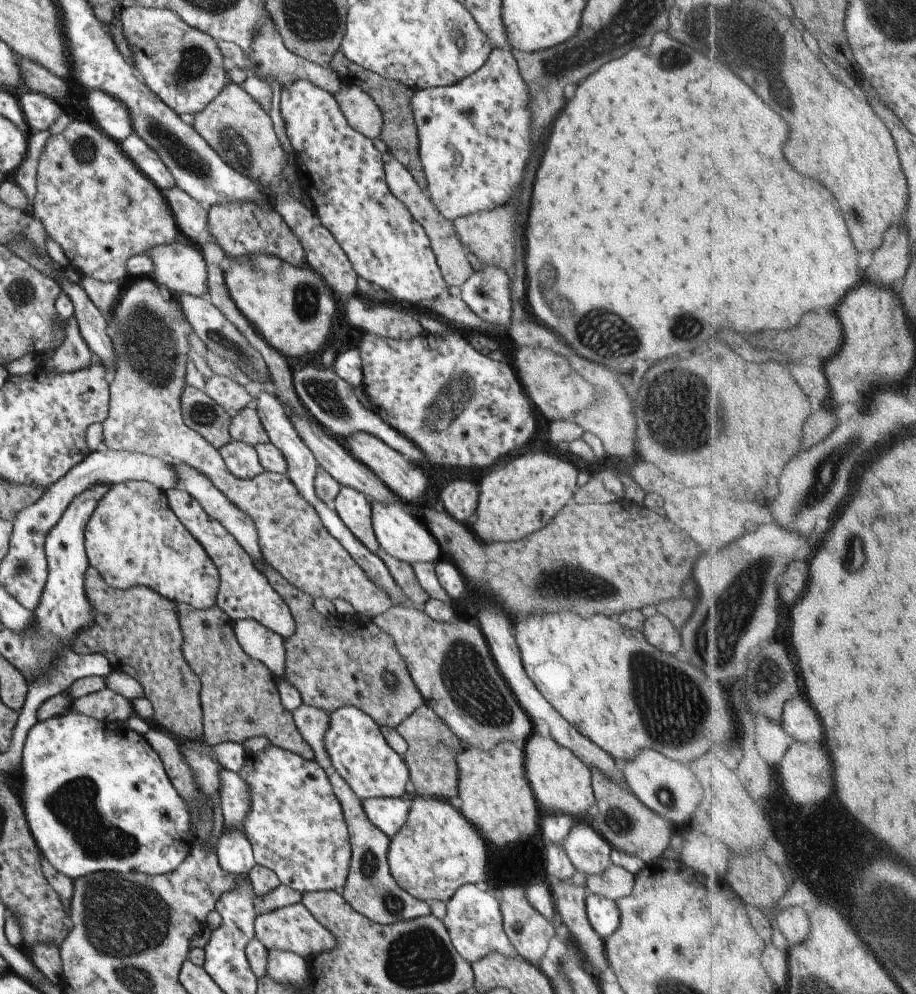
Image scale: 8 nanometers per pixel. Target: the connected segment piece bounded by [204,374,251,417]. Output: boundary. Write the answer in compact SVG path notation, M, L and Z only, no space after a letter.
M221 375L205 377L204 393L212 398L231 417L245 408L251 396L234 380Z

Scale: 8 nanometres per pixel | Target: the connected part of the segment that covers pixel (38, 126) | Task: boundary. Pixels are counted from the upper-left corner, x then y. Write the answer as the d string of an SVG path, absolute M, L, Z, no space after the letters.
M27 92L19 96L18 103L29 132L45 131L57 120L59 107L53 99L45 95Z

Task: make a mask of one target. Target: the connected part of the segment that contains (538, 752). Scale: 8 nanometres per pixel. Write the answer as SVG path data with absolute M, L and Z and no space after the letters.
M533 731L528 736L522 751L524 775L539 813L565 813L569 816L579 816L587 810L587 806L595 802L588 766L575 758L568 748L557 744L553 737L541 736Z

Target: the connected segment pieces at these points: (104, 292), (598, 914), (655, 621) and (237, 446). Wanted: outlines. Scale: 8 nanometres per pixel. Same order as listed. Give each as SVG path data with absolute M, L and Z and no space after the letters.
M78 273L79 284L86 292L89 300L97 307L97 310L109 320L112 308L118 301L122 284L113 281L101 282L94 278L88 277L83 273Z
M586 892L584 907L591 928L602 940L608 937L619 924L620 914L614 900Z
M659 614L645 618L642 635L652 646L671 656L677 656L681 646L680 633L667 618Z
M231 439L227 444L218 448L224 467L238 479L250 479L261 473L262 466L259 464L254 447L243 441Z

